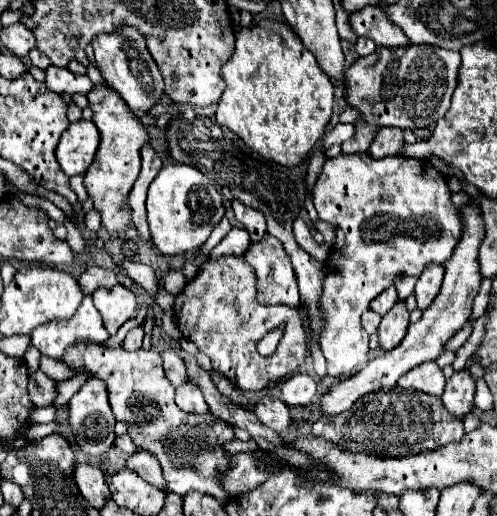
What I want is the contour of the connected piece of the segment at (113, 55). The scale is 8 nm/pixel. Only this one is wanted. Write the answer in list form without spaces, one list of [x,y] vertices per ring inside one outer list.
[[[123,28],[121,32],[115,32],[111,36],[107,36],[107,34],[95,36],[91,44],[93,44],[95,62],[105,78],[105,82],[115,92],[119,92],[119,96],[129,104],[131,110],[151,112],[161,102],[163,76],[161,76],[155,60],[151,60],[151,54],[147,52],[143,38],[139,36],[139,32],[135,32],[135,28]]]

